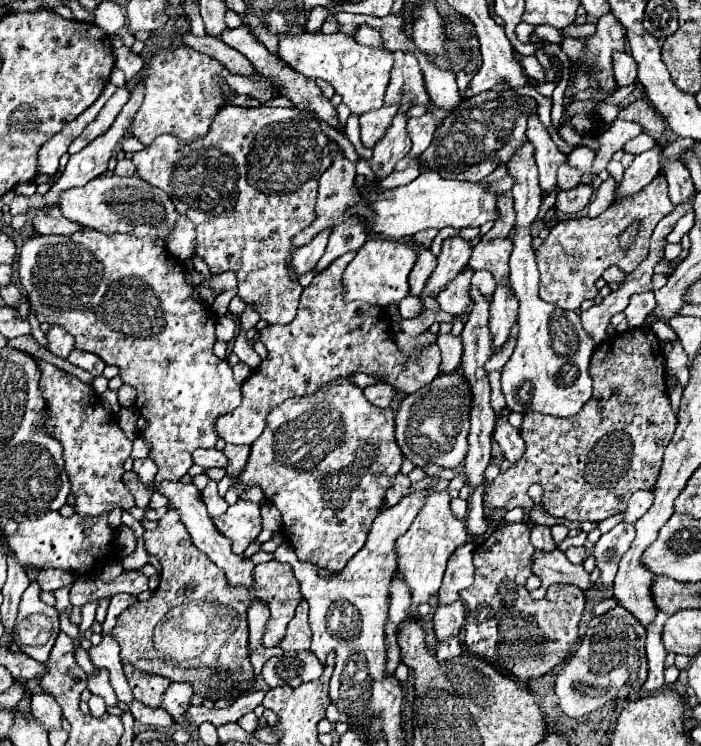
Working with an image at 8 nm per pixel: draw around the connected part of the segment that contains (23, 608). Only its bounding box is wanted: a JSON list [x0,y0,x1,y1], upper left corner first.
[17,580,57,632]

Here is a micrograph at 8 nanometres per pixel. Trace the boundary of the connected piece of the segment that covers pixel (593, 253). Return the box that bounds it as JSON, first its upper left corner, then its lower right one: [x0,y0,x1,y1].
[537,174,673,310]

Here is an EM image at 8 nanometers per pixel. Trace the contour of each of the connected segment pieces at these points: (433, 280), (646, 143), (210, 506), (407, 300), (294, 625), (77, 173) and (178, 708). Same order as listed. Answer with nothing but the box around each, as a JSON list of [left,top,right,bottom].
[[419,236,471,300],[623,132,655,154],[201,480,229,518],[398,295,423,319],[279,602,311,650],[45,78,143,204],[161,682,193,726]]

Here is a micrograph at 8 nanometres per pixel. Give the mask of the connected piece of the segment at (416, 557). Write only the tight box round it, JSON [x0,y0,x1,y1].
[395,492,467,630]

